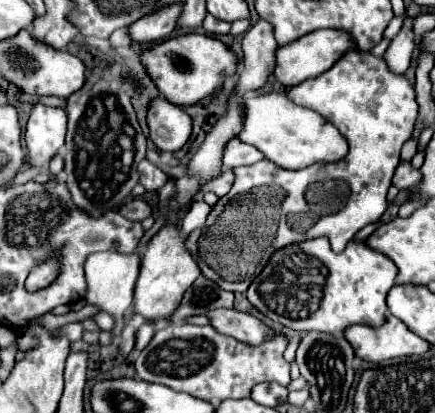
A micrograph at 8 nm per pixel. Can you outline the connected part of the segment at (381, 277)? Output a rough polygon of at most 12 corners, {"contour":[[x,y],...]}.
{"contour":[[364,241],[276,251],[248,287],[296,331],[380,327],[394,263]]}

